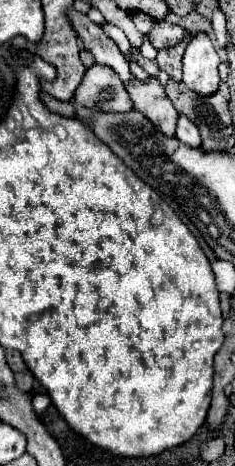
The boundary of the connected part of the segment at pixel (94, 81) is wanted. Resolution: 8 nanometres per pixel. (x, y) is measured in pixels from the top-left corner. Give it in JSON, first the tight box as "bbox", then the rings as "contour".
{"bbox":[75,65,133,113],"contour":[[[91,65],[75,91],[75,103],[93,111],[127,113],[133,109],[131,97],[125,91],[123,81],[111,67]]]}

